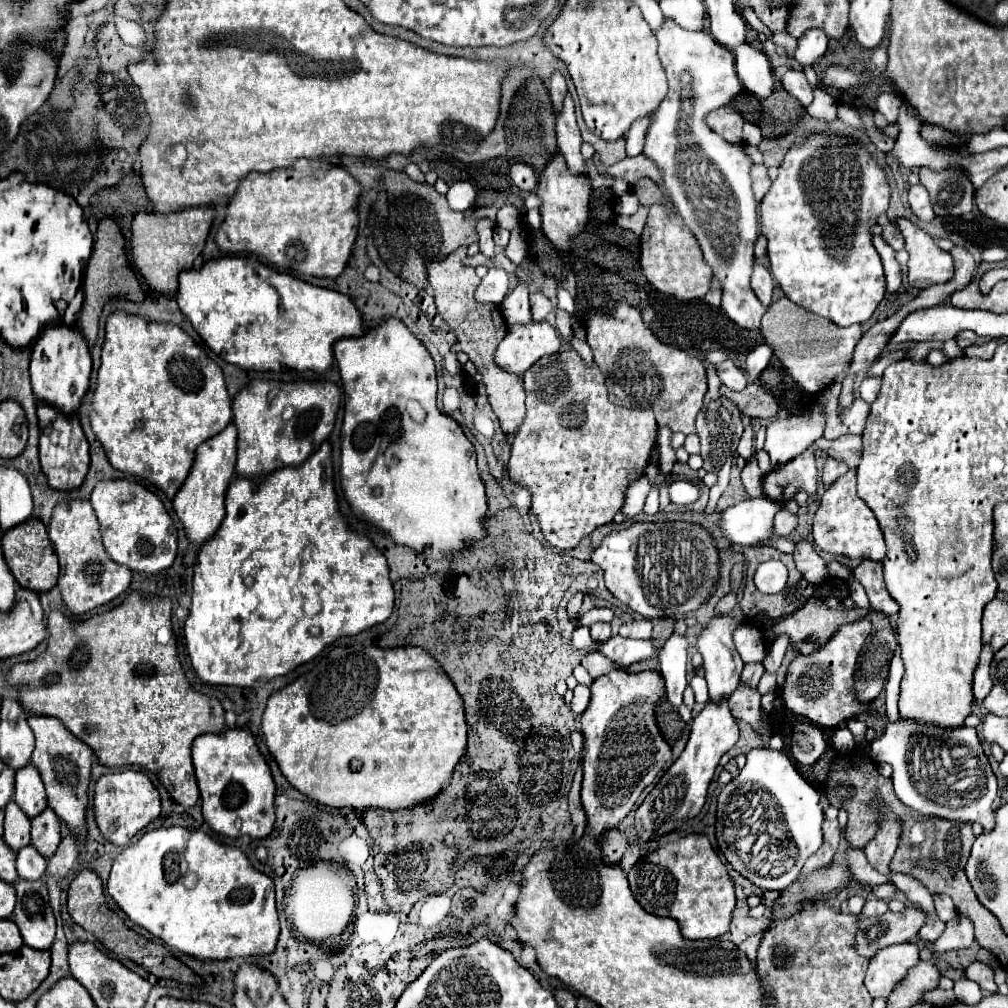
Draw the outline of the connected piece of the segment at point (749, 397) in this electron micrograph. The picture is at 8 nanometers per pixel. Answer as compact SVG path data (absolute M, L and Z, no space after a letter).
M752 383L748 385L744 391L736 393L728 387L720 387L722 395L726 395L730 401L738 403L742 415L748 415L748 417L758 417L758 419L774 419L780 411L780 405L778 401L774 399L774 395L770 395L762 385L758 383Z

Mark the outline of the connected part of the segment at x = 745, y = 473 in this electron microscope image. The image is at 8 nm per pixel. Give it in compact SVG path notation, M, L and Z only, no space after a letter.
M752 457L752 459L746 463L746 467L742 469L742 483L744 483L744 487L746 487L746 491L748 491L750 497L762 497L762 495L764 495L764 493L762 493L762 479L764 479L764 475L762 475L762 471L758 469L756 459Z

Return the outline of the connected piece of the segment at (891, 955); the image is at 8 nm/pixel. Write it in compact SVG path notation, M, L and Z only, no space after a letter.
M898 943L882 947L872 959L864 977L868 993L876 997L888 997L896 985L906 979L908 971L918 963L918 947L914 943Z

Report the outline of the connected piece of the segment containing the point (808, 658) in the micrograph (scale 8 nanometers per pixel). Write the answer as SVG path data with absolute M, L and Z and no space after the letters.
M858 619L856 623L850 623L850 625L844 625L832 639L830 643L820 649L818 653L814 655L798 655L790 665L794 667L794 663L806 663L806 671L788 671L786 673L786 681L782 685L782 699L786 703L786 707L792 711L792 713L798 713L802 717L808 717L812 723L816 725L822 725L822 727L838 727L838 723L854 717L856 713L860 711L868 711L868 705L864 703L858 703L858 699L854 699L854 665L856 665L856 657L858 657L858 651L864 643L864 639L868 637L870 633L870 621L868 619Z

